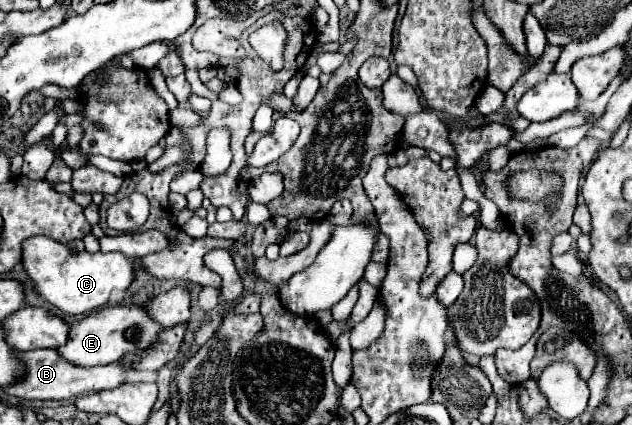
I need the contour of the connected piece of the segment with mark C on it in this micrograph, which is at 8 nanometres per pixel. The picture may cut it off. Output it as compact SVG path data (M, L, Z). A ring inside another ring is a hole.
M29 237L23 241L23 269L33 281L33 291L63 313L81 315L99 309L109 301L113 291L125 291L133 281L133 261L121 253L87 253L73 251L49 237Z

